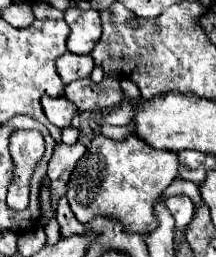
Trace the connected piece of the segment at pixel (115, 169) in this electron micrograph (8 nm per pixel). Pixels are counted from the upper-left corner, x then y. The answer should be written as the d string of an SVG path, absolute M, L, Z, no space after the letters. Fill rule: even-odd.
M98 134L92 138L90 148L72 170L66 196L80 222L92 222L96 216L112 216L124 224L128 234L150 234L156 228L154 202L176 176L176 152L150 148L140 142L138 136L130 136L128 140L110 140Z

